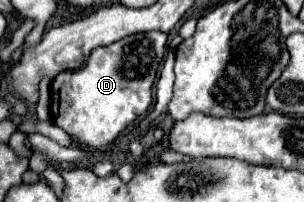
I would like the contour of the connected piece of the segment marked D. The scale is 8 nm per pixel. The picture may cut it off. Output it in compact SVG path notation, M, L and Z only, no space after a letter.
M140 32L122 38L110 46L100 46L92 50L88 64L80 72L62 72L52 82L52 120L56 126L66 130L74 140L90 148L102 148L110 144L128 124L144 116L152 104L152 84L156 78L158 64L164 58L164 48L168 44L168 34L164 32Z

